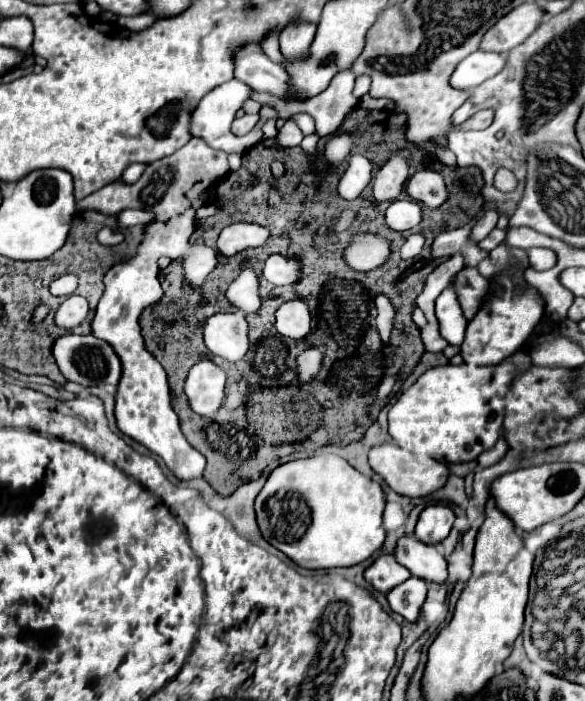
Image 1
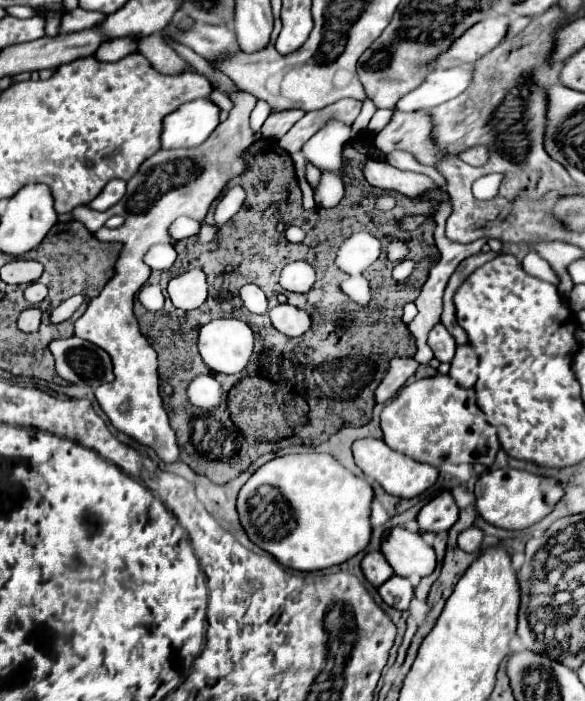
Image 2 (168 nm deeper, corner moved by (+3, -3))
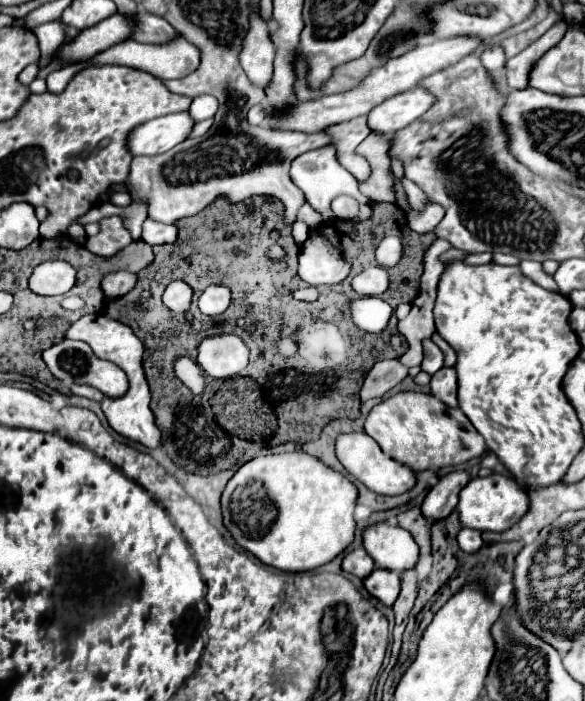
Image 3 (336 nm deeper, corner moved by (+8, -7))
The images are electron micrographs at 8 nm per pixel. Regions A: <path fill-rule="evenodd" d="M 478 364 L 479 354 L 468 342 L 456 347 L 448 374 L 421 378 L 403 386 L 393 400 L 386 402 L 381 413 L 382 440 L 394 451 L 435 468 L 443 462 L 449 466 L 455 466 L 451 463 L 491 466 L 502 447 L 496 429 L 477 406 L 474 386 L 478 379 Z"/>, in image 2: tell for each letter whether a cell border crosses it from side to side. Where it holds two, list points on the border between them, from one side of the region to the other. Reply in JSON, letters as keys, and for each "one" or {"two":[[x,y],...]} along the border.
{"A":{"two":[[447,374],[462,386],[473,387]]}}

